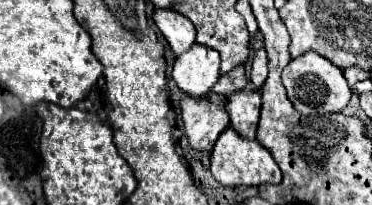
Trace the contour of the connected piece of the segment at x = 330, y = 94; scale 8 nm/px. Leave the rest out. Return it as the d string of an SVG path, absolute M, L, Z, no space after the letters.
M312 51L292 59L284 71L282 71L282 83L286 87L288 99L292 105L302 113L302 115L326 115L326 113L336 113L342 111L348 101L350 101L350 85L344 79L344 73L324 59L322 55L316 55Z

